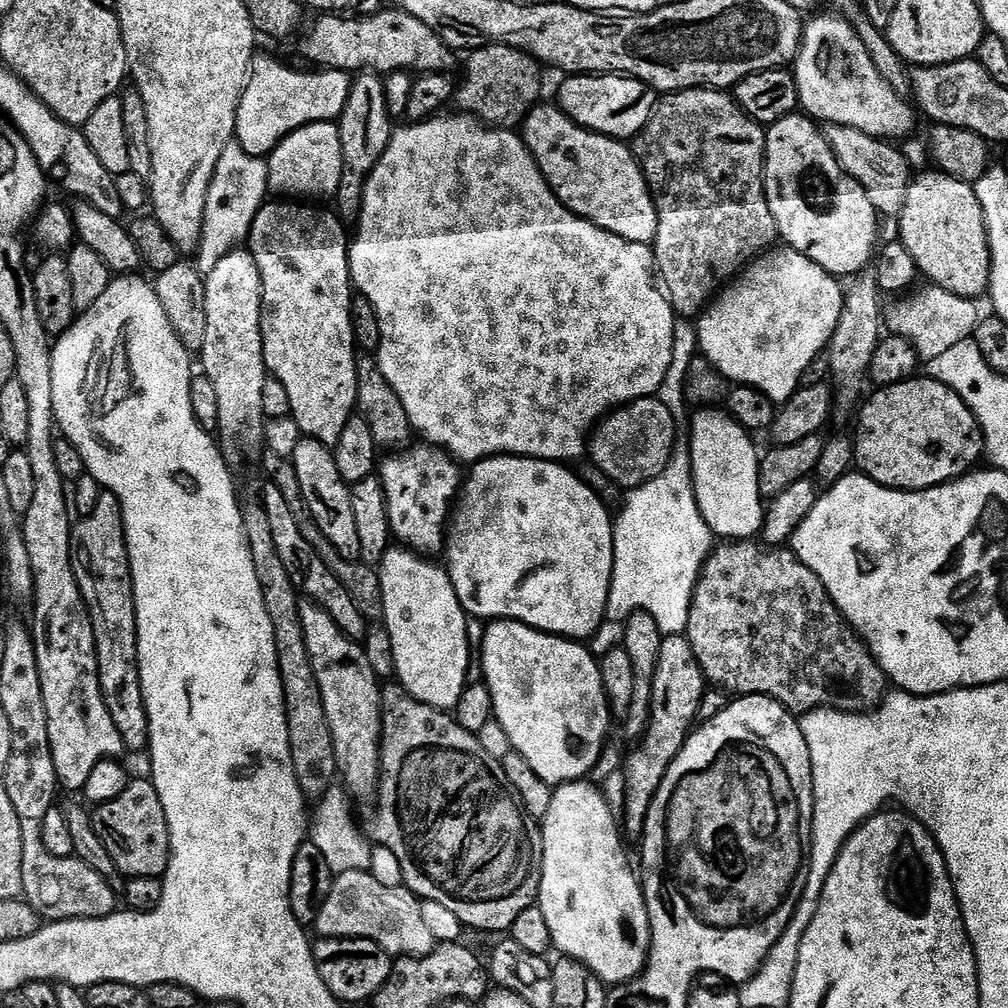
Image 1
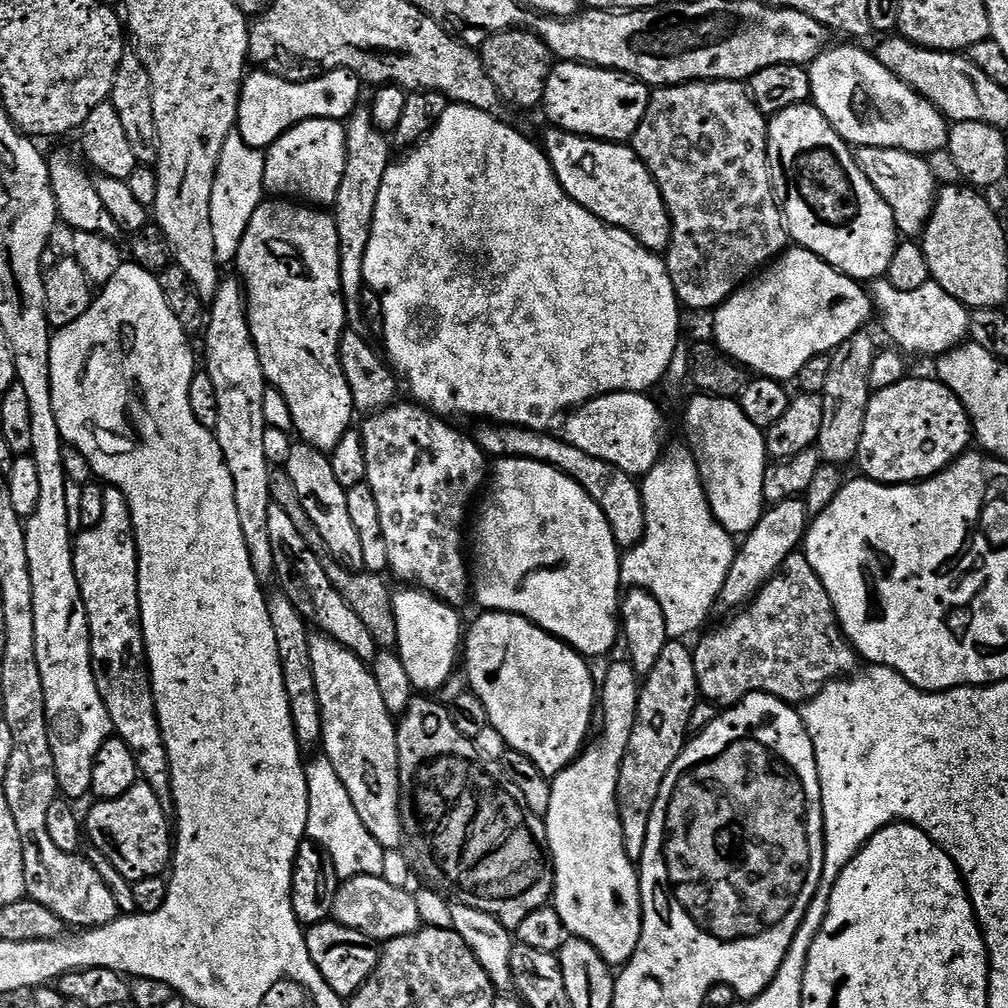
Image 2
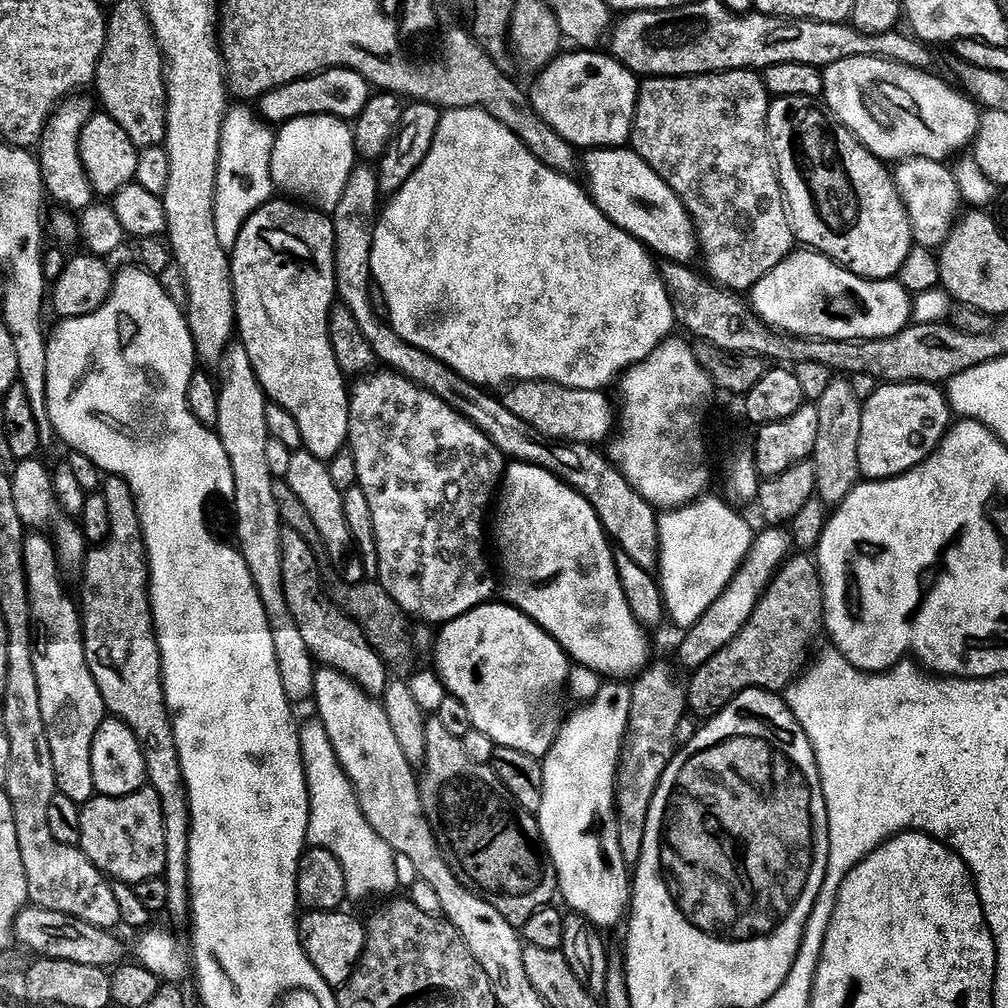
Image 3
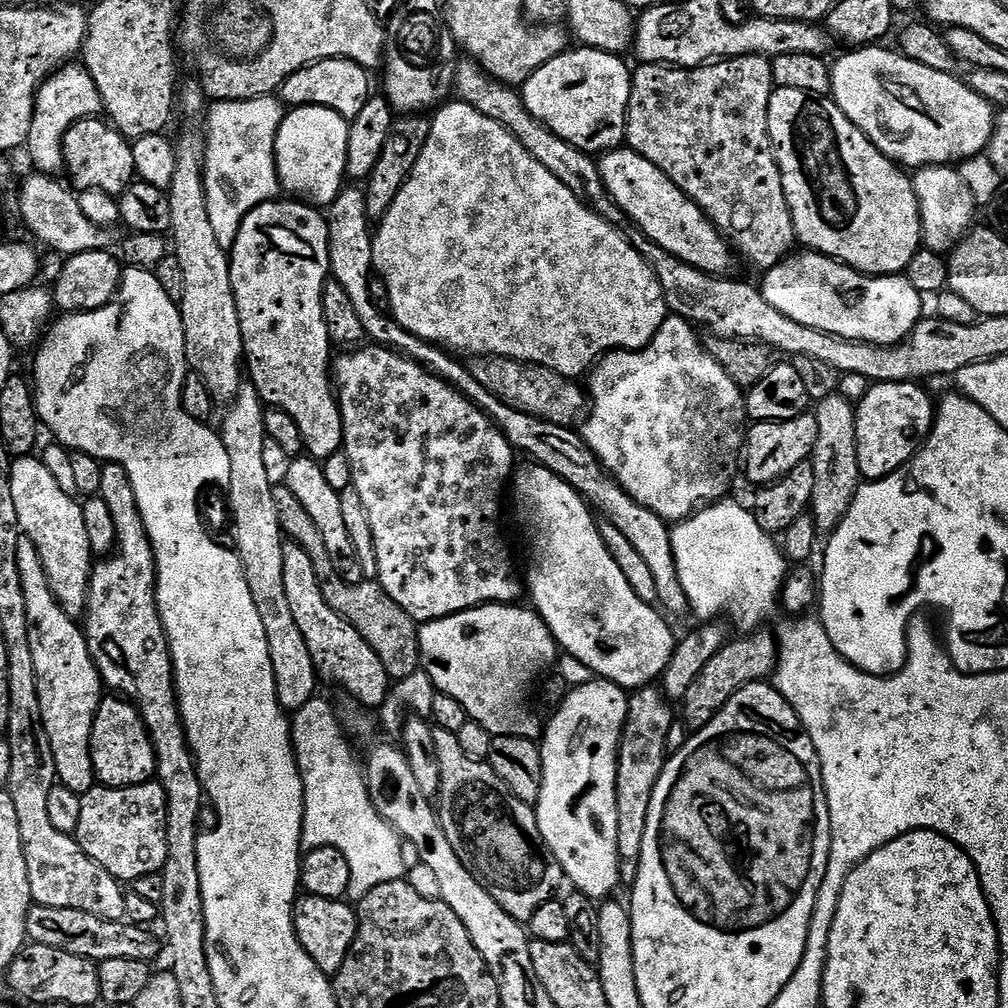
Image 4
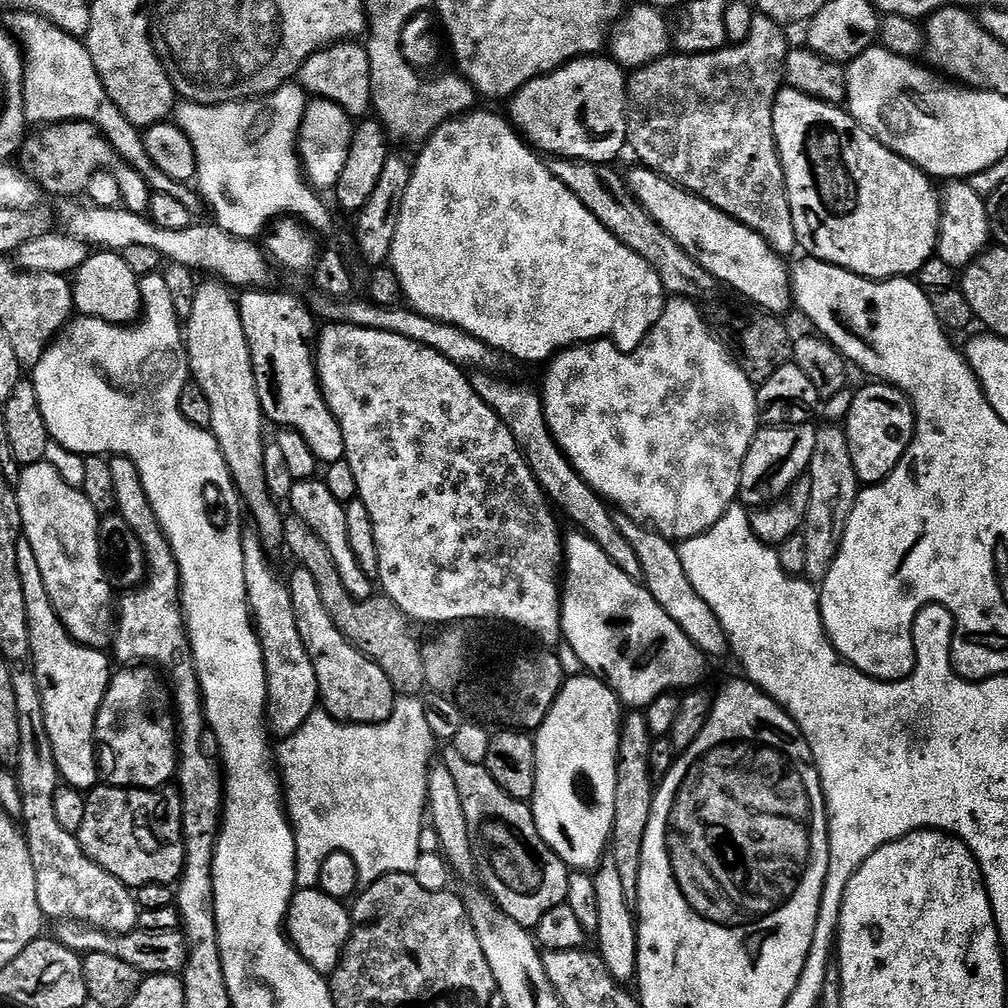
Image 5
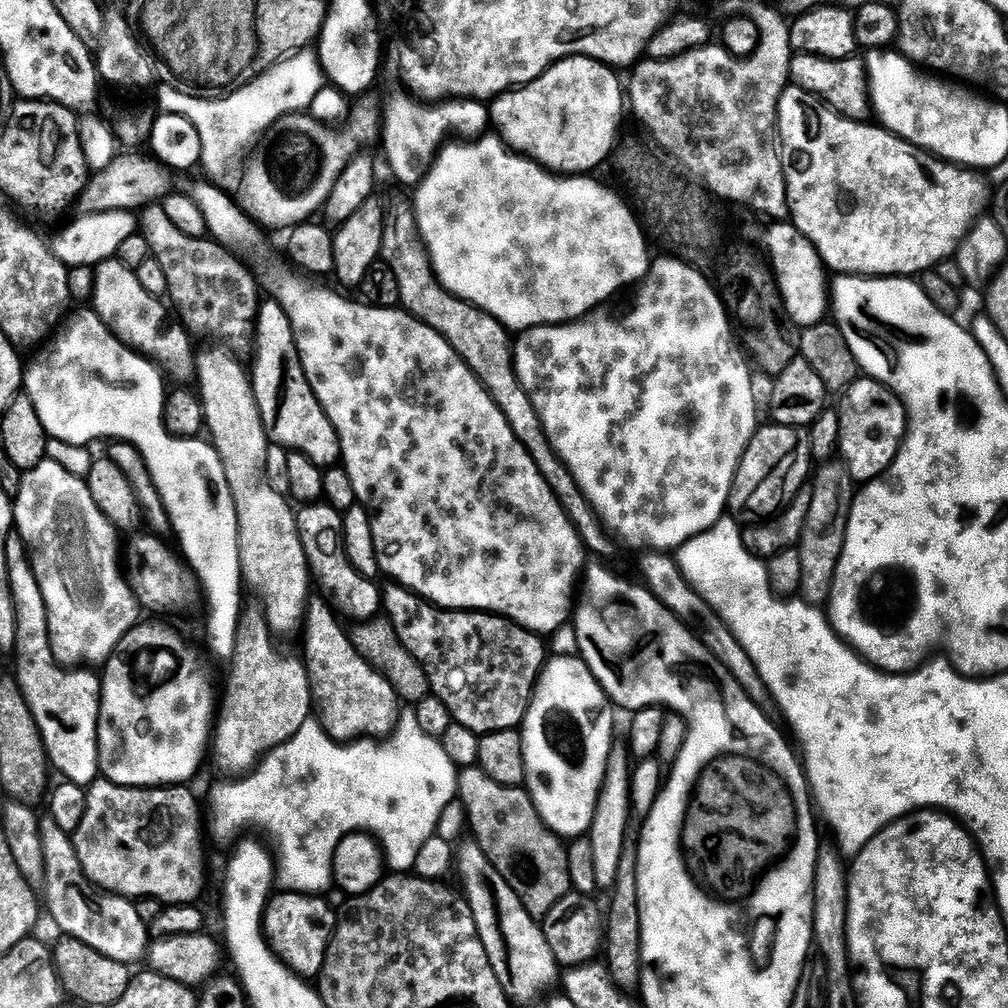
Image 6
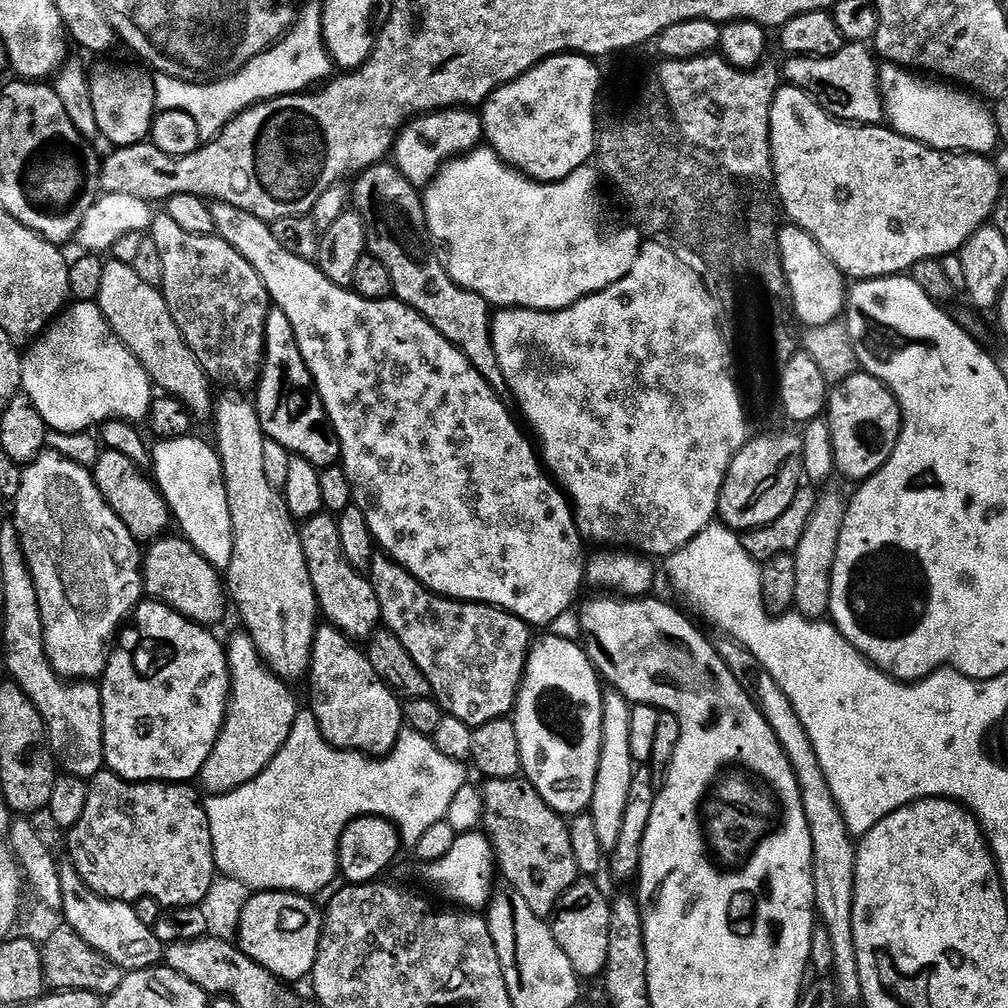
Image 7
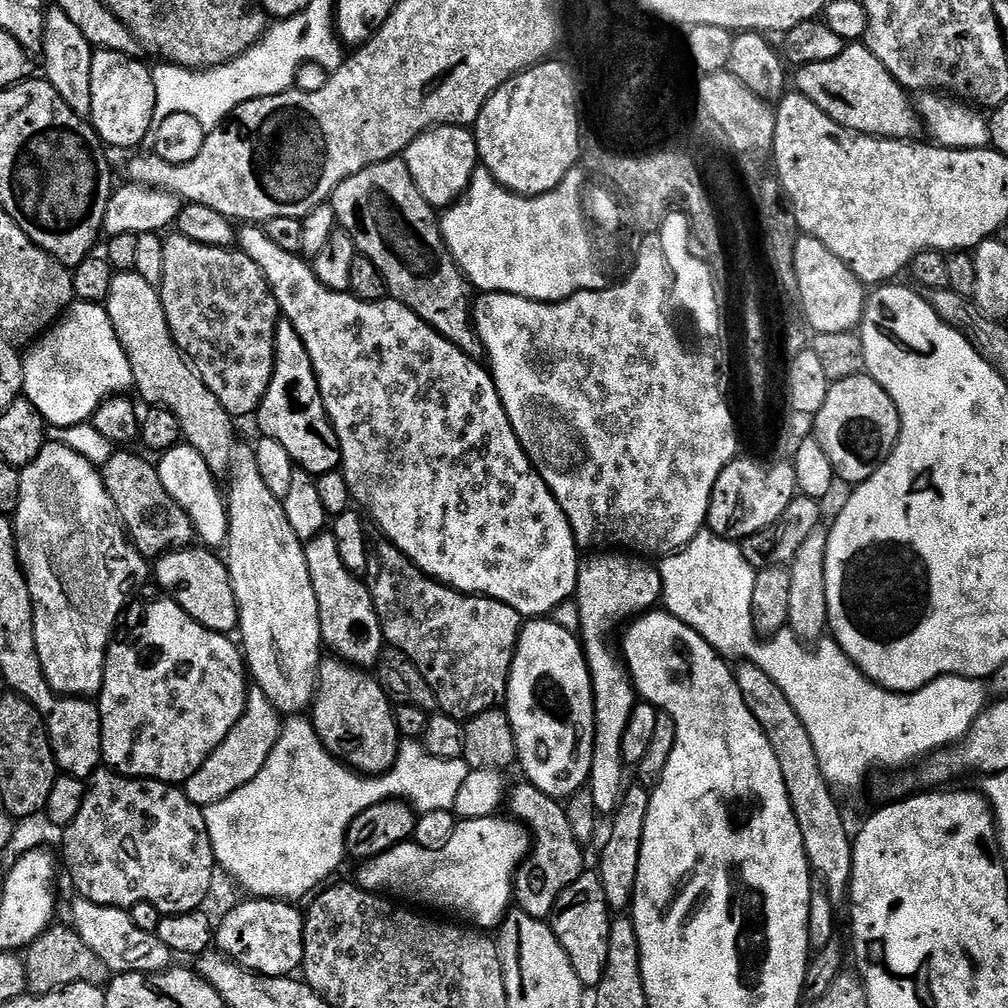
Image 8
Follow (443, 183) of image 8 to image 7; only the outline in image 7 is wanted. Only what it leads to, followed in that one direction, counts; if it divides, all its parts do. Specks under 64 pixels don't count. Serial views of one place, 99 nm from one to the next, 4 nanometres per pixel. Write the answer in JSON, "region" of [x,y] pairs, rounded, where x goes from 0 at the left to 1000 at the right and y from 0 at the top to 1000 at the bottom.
{"region":[[[438,109],[418,113],[394,135],[391,144],[392,166],[408,183],[424,185],[433,178],[437,168],[449,157],[455,157],[473,146],[478,135],[478,119],[468,109]]]}

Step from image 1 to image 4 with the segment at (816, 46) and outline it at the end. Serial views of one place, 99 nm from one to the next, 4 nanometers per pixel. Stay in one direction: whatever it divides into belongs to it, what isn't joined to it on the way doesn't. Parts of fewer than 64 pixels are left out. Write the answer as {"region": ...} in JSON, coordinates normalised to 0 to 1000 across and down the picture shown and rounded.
{"region":[[[856,46],[850,47],[848,50],[838,51],[841,53],[830,63],[826,63],[824,64],[825,89],[823,95],[829,104],[839,113],[839,117],[843,117],[843,121],[847,121],[847,125],[851,125],[864,137],[871,150],[879,152],[884,159],[888,159],[890,163],[901,169],[912,169],[926,165],[948,165],[957,159],[963,158],[964,155],[973,154],[979,148],[980,143],[983,142],[984,131],[988,126],[989,112],[986,110],[985,104],[981,103],[978,97],[971,95],[966,88],[961,87],[959,82],[951,74],[943,71],[923,69],[923,65],[915,65],[911,62],[899,58],[892,51],[886,50],[884,52],[883,49],[877,47]]]}

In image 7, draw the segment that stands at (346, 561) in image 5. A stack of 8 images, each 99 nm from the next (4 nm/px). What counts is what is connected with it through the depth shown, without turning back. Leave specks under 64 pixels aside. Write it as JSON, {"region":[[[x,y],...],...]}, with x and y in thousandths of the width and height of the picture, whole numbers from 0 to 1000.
{"region":[[[329,510],[308,513],[297,521],[300,546],[304,550],[304,562],[308,565],[308,577],[313,586],[313,597],[328,622],[340,627],[350,637],[361,637],[374,626],[378,618],[377,598],[373,583],[364,570],[355,568],[343,558],[335,534],[335,515]]]}

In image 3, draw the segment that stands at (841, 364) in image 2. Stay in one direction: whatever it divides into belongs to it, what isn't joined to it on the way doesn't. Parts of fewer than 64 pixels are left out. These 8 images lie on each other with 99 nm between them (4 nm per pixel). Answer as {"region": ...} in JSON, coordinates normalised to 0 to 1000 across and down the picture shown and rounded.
{"region":[[[841,375],[822,376],[819,391],[815,391],[812,398],[813,431],[808,449],[810,465],[812,466],[810,482],[813,491],[817,493],[820,499],[825,502],[832,501],[834,496],[839,495],[854,475],[851,444],[855,435],[857,403],[854,394],[849,394],[849,385],[844,379],[846,380]]]}

